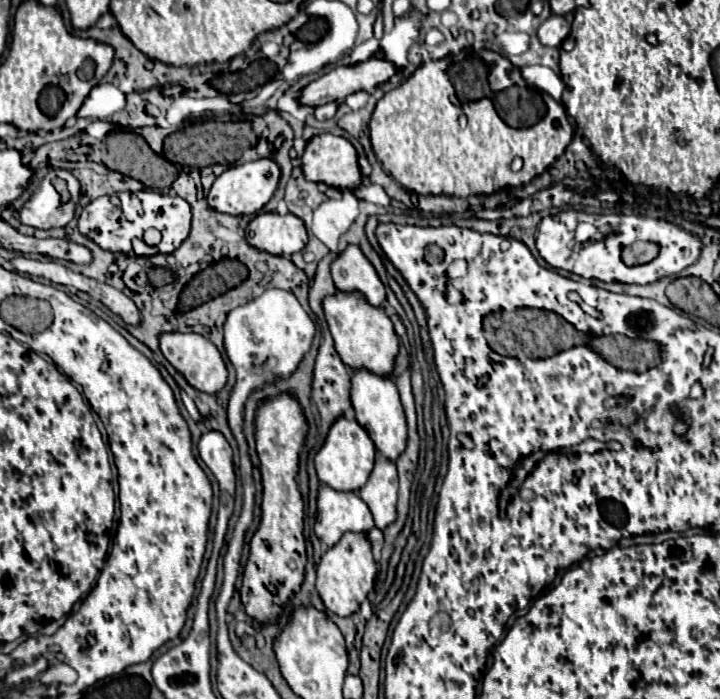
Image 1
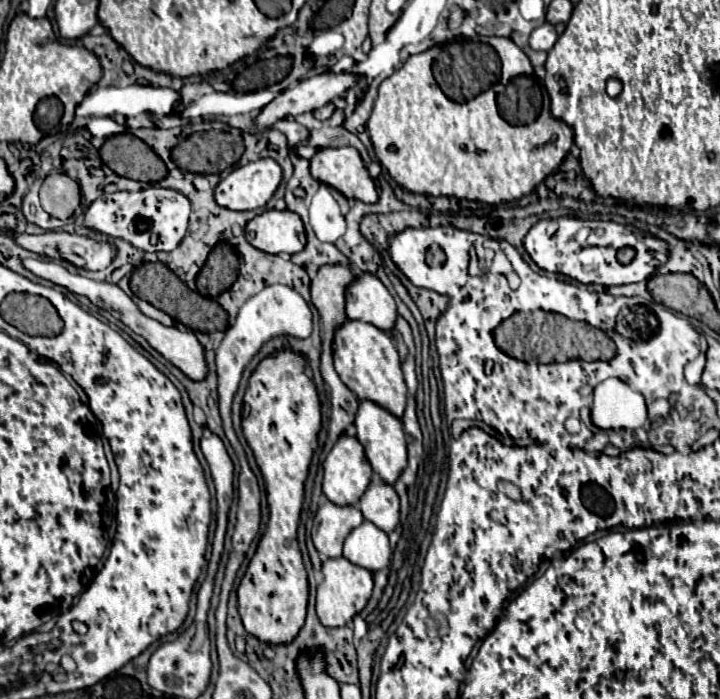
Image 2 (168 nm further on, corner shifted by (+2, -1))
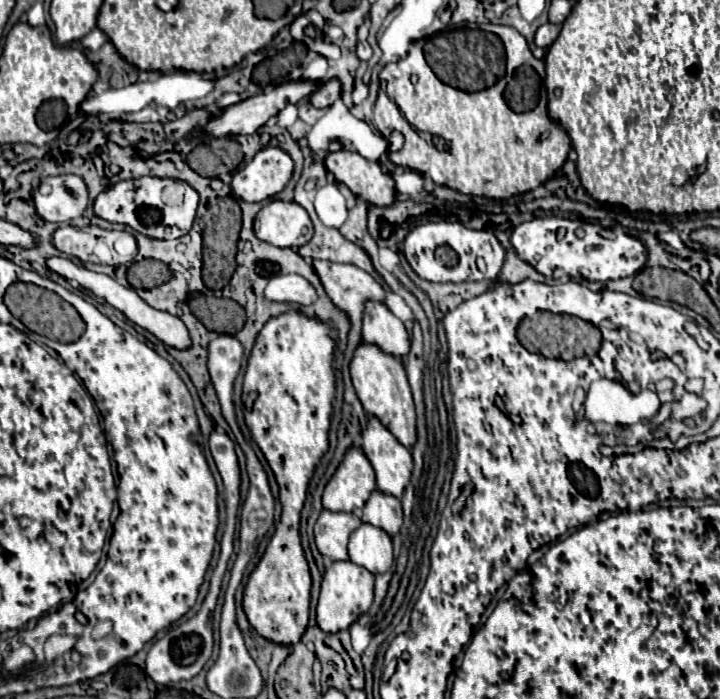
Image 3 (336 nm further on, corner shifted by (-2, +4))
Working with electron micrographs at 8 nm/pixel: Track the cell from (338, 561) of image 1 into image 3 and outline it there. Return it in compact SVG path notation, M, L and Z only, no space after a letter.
M351 560L333 562L323 574L321 594L319 594L319 602L317 602L317 626L329 634L345 630L361 614L365 614L369 610L371 602L373 602L373 574L369 570L353 564Z

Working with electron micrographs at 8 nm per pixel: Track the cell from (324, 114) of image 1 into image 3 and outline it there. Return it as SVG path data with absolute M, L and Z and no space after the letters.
M331 78L331 80L323 82L317 92L313 92L311 104L313 104L315 108L327 108L327 106L331 106L339 96L341 96L341 82L339 82L337 78Z

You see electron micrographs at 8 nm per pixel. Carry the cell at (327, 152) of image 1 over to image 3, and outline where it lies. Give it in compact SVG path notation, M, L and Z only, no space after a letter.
M341 150L325 158L325 166L335 180L345 184L355 196L375 206L389 206L395 202L395 180L381 170L377 162L365 160L357 152Z

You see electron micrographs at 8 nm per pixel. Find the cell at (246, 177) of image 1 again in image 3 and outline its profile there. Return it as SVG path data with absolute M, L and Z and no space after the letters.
M263 148L243 166L231 182L231 190L245 202L263 202L279 194L293 176L293 160L281 148Z

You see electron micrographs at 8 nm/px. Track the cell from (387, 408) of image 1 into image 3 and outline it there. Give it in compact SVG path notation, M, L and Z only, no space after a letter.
M369 418L367 422L363 432L363 452L375 470L377 488L383 494L401 498L413 470L411 452L397 444L395 436L377 418Z

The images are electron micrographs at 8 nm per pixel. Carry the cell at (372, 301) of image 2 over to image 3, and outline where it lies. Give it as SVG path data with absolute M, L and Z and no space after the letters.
M367 302L363 318L363 340L367 344L379 346L385 354L395 358L405 358L411 348L403 322L383 302Z

